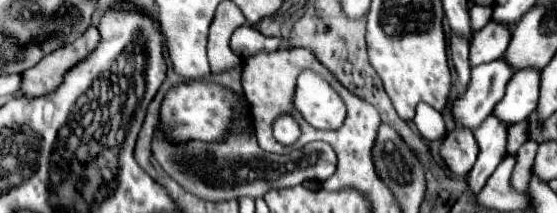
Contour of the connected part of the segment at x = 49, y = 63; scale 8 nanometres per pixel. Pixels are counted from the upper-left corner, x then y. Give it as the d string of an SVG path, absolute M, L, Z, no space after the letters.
M90 27L74 43L46 55L38 65L22 73L18 95L26 99L38 99L42 95L48 95L50 91L56 91L58 85L64 81L66 71L70 71L74 63L80 63L82 59L86 59L86 55L90 55L90 51L94 51L94 47L98 47L98 39L98 29Z

